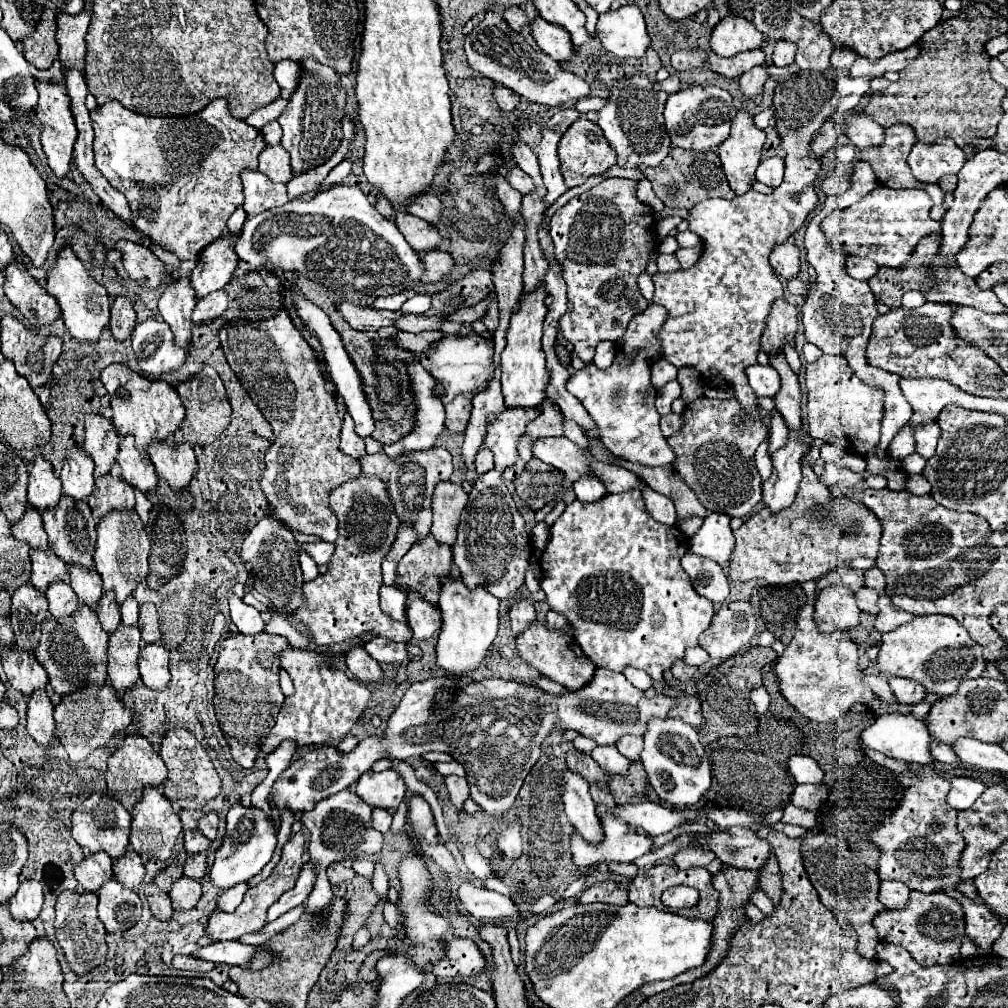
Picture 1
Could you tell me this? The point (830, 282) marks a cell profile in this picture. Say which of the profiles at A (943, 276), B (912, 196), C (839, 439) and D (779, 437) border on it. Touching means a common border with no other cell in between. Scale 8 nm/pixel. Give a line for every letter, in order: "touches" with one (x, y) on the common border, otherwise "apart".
A: touches (871, 291)
B: touches (828, 238)
C: touches (870, 385)
D: apart

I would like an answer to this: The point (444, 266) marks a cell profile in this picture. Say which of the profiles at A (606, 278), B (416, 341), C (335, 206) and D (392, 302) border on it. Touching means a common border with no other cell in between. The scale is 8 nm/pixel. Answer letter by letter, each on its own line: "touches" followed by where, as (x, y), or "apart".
A: apart
B: apart
C: touches (424, 269)
D: apart

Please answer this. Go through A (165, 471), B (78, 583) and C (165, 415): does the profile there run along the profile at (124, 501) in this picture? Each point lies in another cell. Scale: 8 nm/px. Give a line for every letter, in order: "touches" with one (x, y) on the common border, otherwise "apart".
A: apart
B: apart
C: apart

